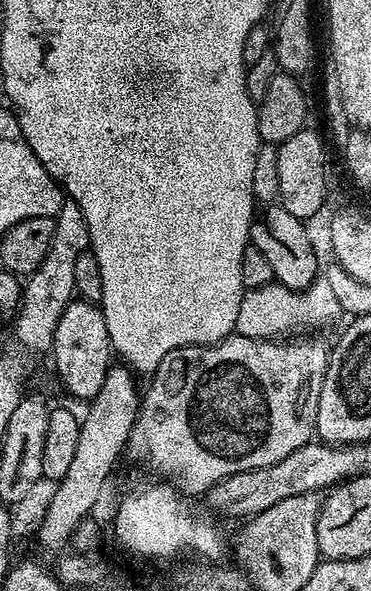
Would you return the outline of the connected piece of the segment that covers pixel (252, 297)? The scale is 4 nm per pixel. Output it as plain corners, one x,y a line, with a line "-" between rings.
317,279
308,288
299,291
273,283
245,292
242,307
238,307
235,332
242,337
280,339
285,335
299,334
296,333
299,329
316,329
319,325
328,325
341,313
338,301
325,279

